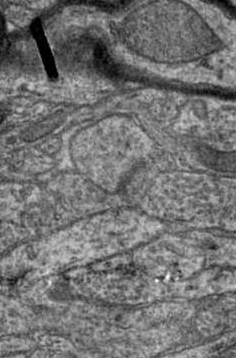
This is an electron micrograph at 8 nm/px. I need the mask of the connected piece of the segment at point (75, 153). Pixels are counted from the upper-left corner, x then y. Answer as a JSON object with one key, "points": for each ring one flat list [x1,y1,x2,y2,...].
{"points":[[109,114,91,126,78,131,71,140,71,156,76,171,103,190,118,191,133,169,145,161,156,143,130,115]]}

